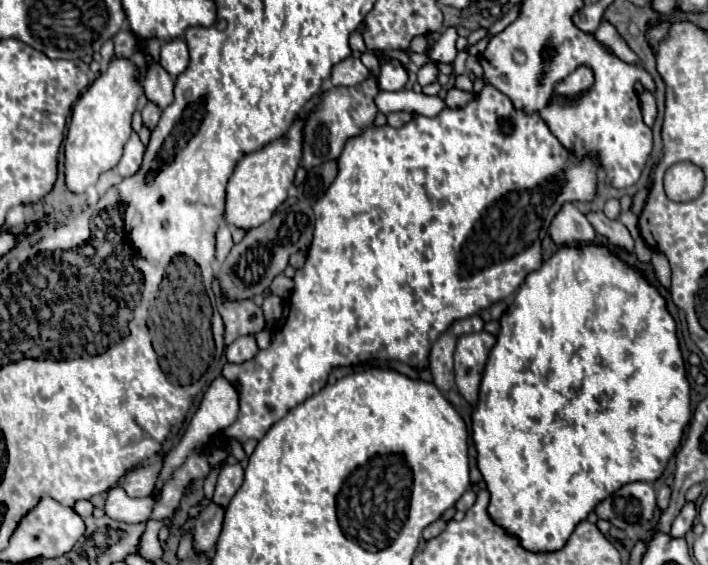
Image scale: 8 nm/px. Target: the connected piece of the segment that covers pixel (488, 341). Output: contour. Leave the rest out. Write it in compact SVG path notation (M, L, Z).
M484 330L478 334L466 334L458 338L454 352L454 376L458 392L470 406L476 406L478 402L482 370L494 344L496 338Z

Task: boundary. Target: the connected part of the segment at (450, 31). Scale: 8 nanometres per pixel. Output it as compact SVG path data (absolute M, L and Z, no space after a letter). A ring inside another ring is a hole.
M448 26L444 28L440 40L432 46L432 52L428 54L434 62L446 62L446 64L452 64L458 50L456 50L456 38L458 38L458 32L454 26Z

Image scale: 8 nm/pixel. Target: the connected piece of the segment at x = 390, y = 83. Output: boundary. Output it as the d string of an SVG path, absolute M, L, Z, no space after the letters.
M396 58L392 60L384 60L382 62L382 72L380 72L380 90L402 90L408 82L408 70L404 68L404 64Z

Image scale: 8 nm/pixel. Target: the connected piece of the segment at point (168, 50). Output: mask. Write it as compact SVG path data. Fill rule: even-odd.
M174 38L170 42L164 42L162 44L162 50L160 50L160 64L164 66L164 70L172 76L178 76L186 70L188 66L188 46L182 38Z

